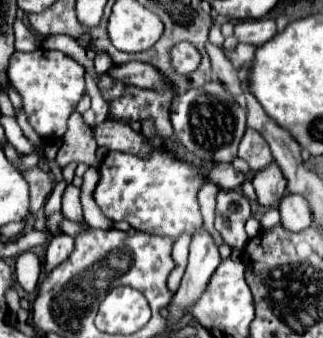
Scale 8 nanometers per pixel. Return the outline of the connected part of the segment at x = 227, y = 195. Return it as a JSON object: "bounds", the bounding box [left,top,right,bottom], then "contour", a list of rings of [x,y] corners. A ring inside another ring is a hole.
{"bounds":[216,191,250,249],"contour":[[[220,191],[216,203],[216,231],[224,239],[226,245],[244,249],[248,241],[244,225],[250,217],[250,201],[242,195],[242,191]]]}

